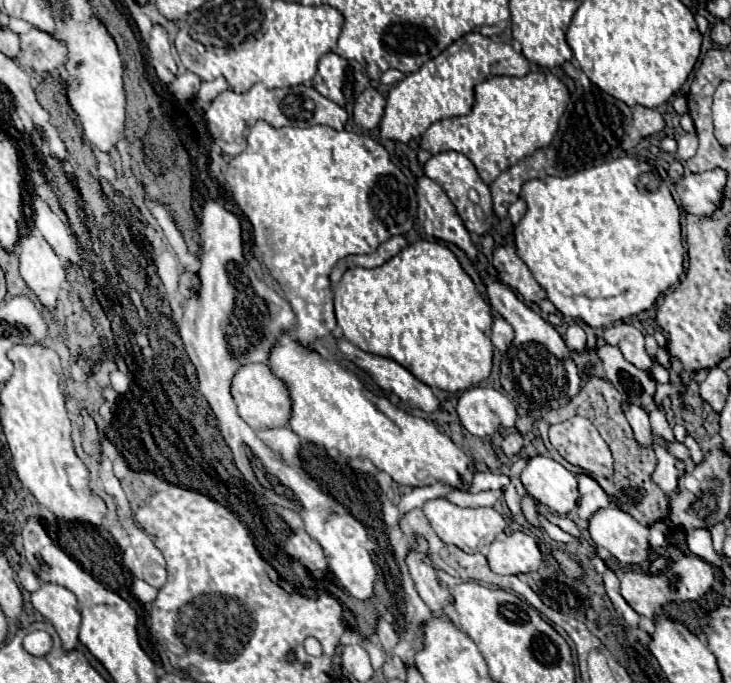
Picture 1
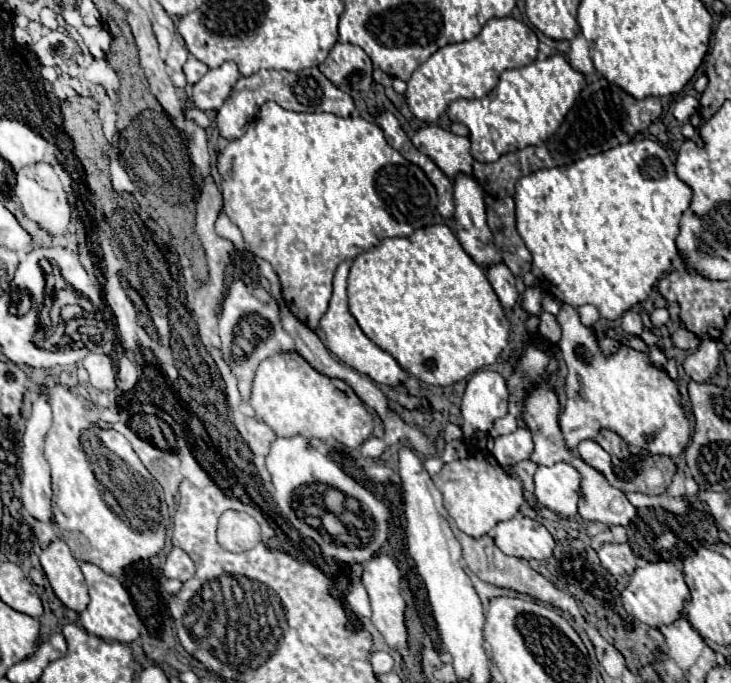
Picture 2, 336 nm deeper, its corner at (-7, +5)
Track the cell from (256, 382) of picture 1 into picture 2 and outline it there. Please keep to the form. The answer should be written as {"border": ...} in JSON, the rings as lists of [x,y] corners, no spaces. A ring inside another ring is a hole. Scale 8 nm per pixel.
{"border":[[[280,352],[260,362],[254,376],[250,406],[280,438],[334,438],[348,448],[358,448],[374,430],[374,418],[354,390],[346,382],[314,370],[298,352]]]}

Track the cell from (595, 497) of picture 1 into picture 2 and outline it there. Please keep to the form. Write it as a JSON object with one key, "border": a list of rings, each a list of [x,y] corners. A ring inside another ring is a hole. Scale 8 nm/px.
{"border":[[[582,440],[576,450],[584,462],[600,470],[608,480],[616,482],[616,476],[612,474],[612,466],[610,466],[610,454],[596,440]]]}

